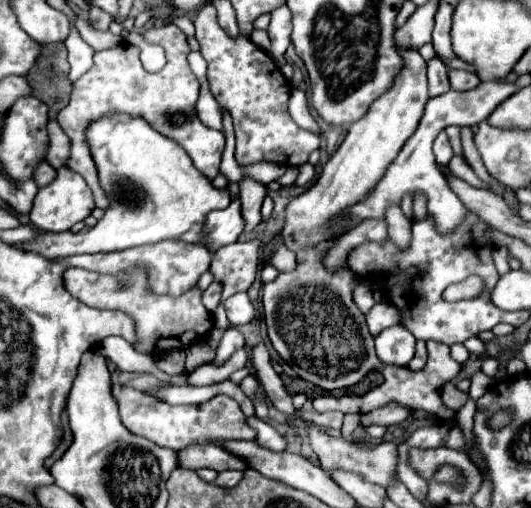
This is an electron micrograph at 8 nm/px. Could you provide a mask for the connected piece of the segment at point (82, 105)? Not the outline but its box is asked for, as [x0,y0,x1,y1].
[57,24,225,208]

